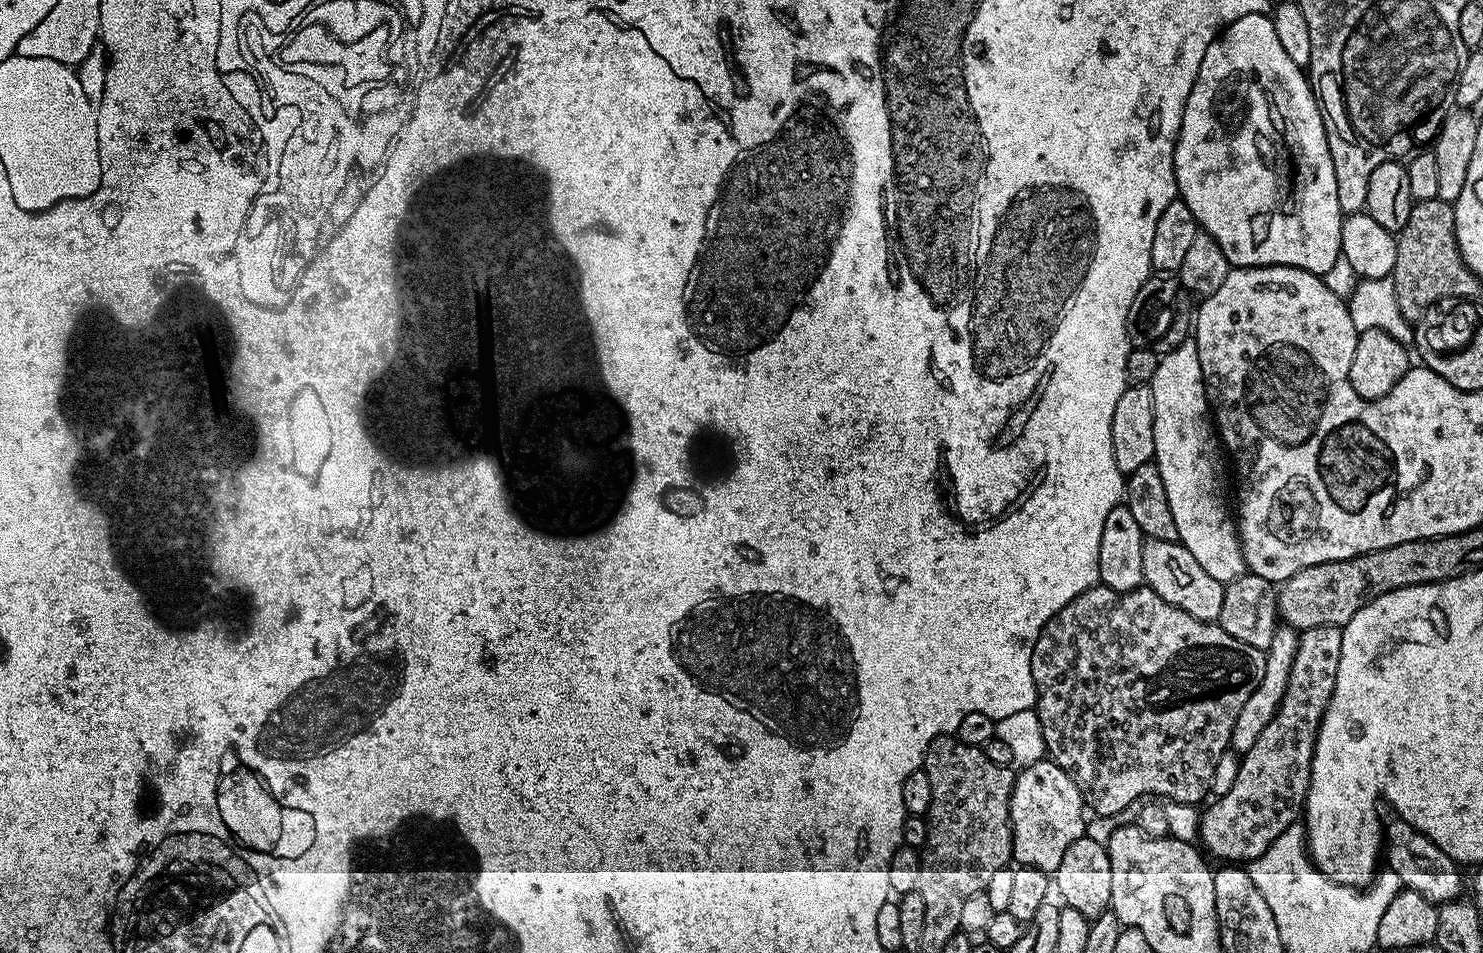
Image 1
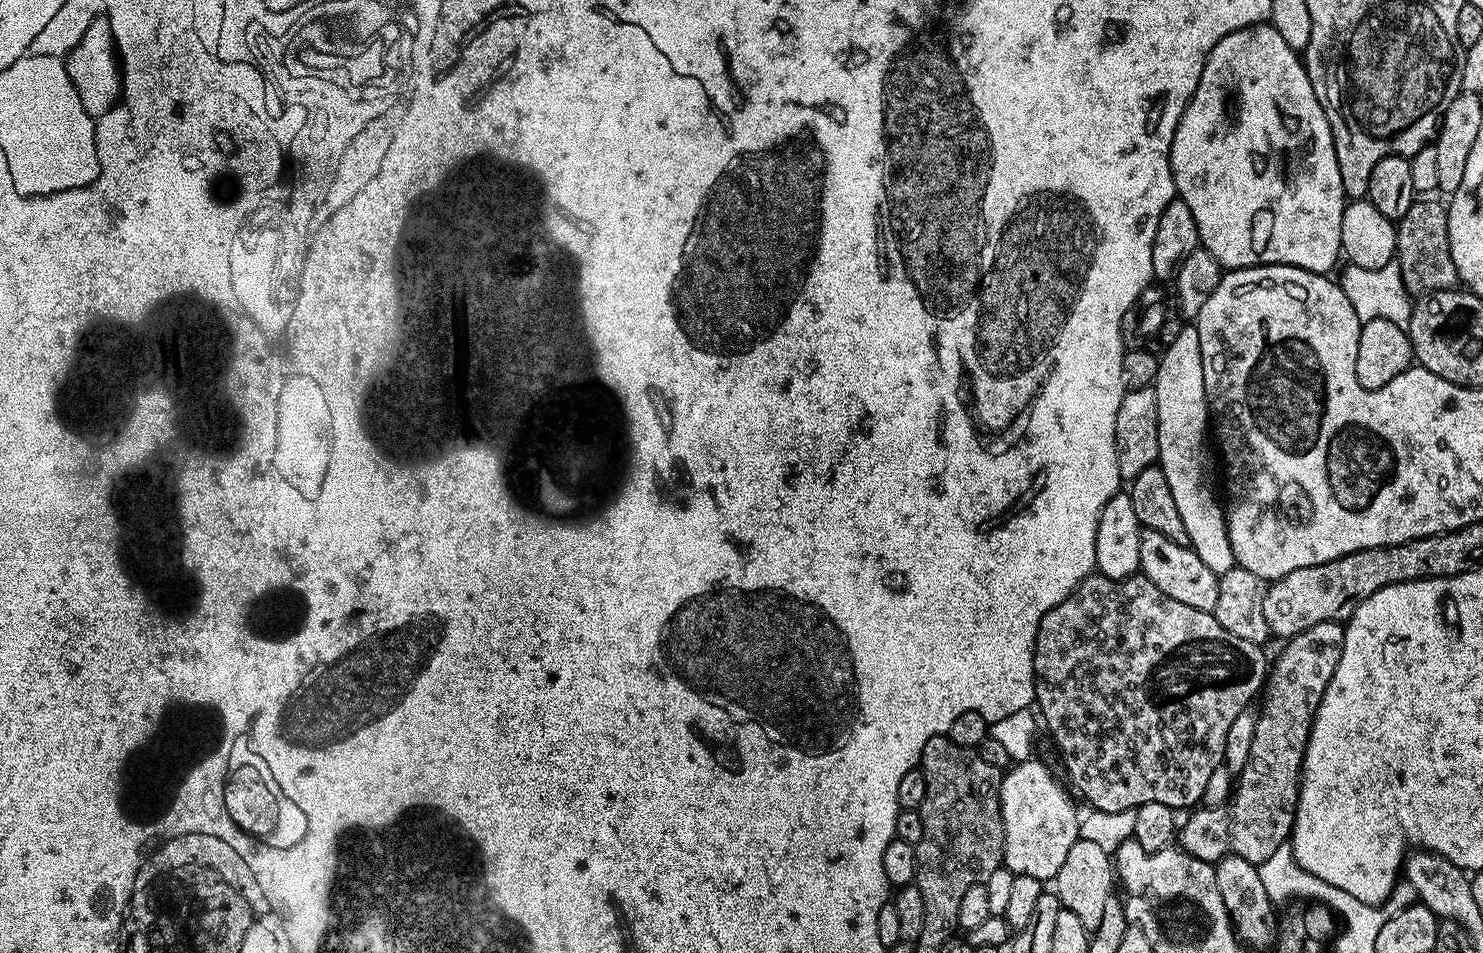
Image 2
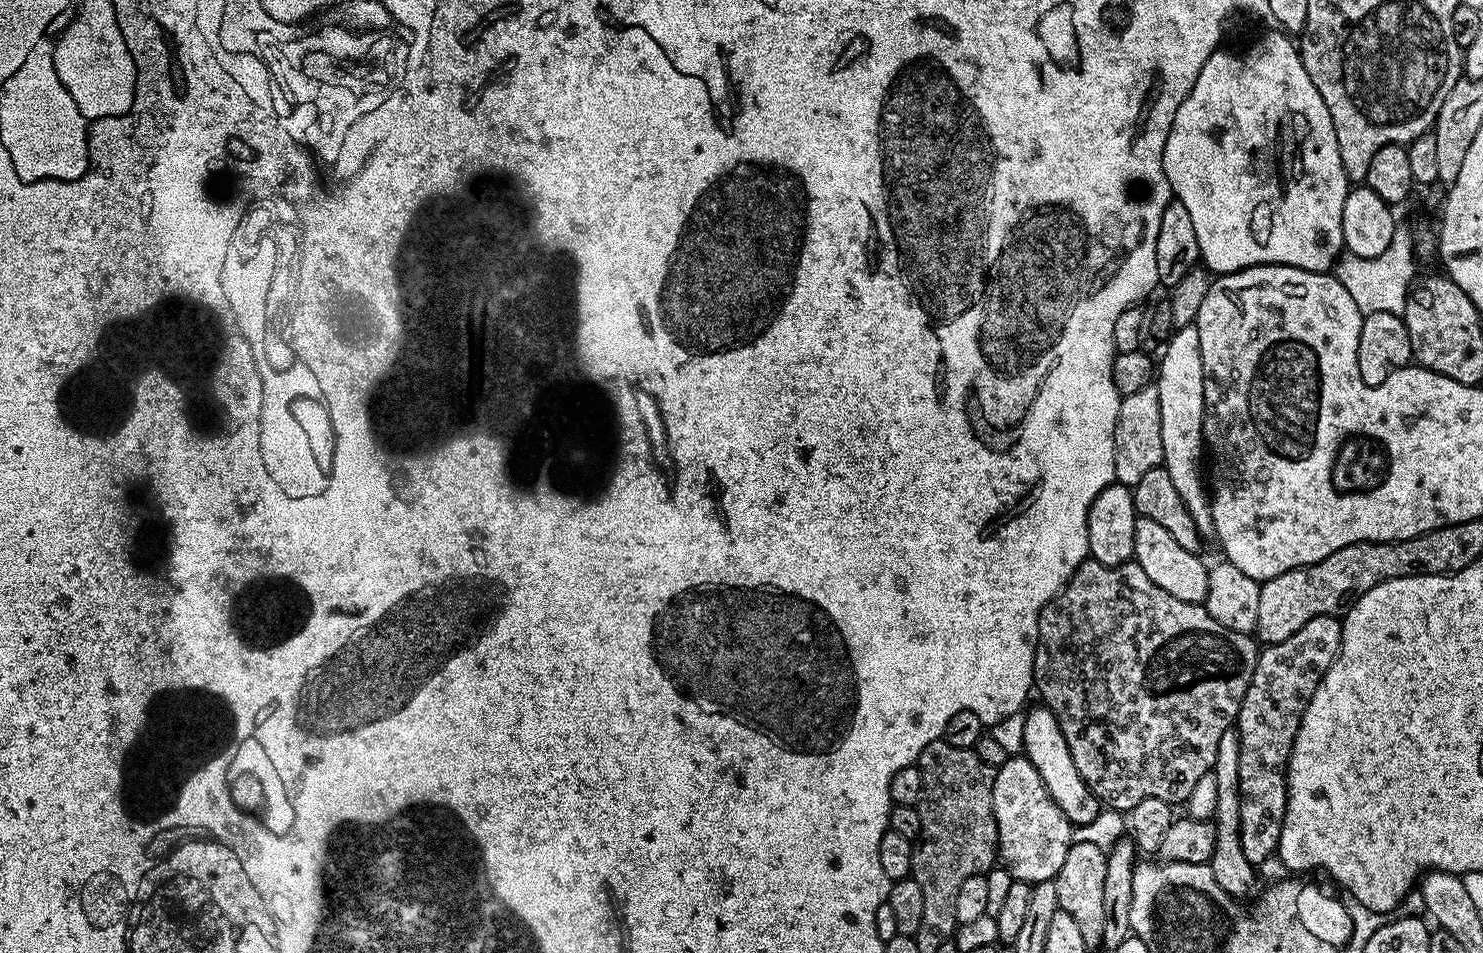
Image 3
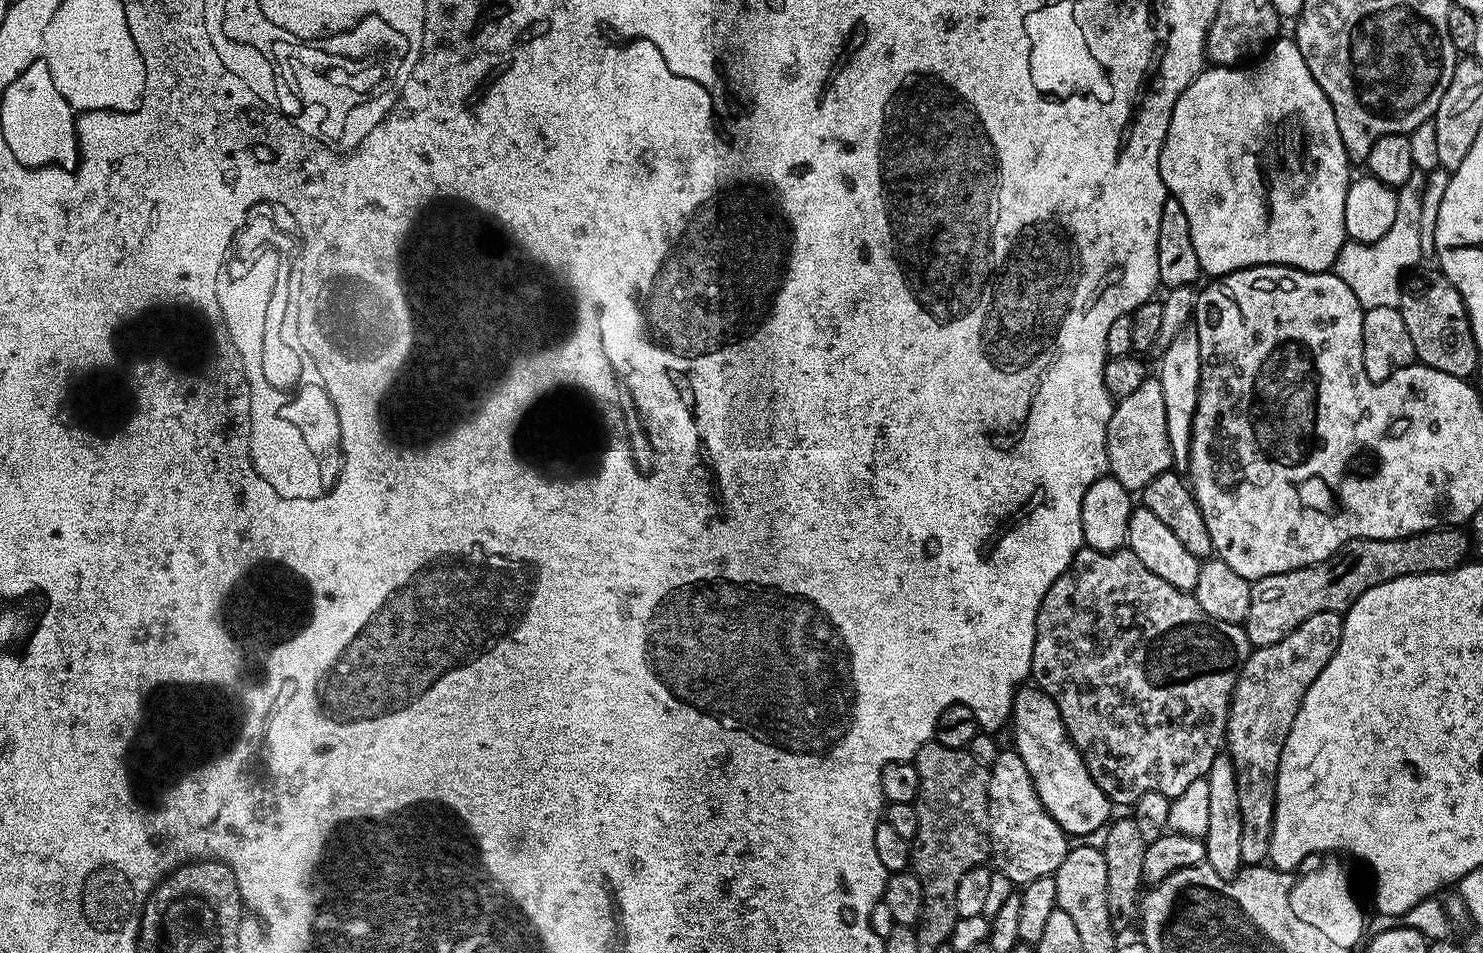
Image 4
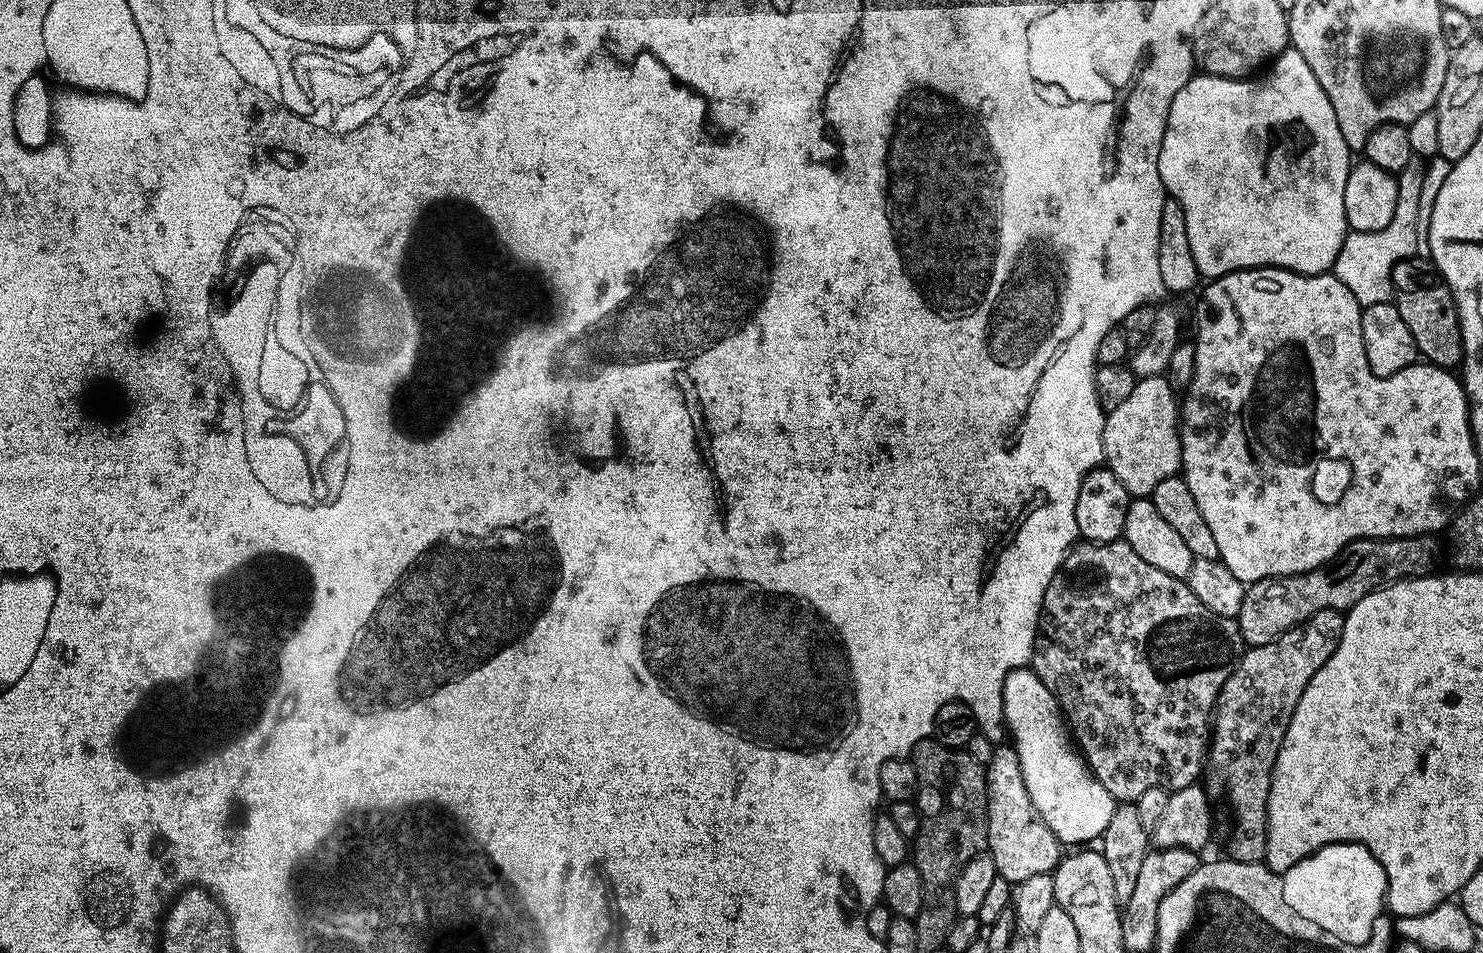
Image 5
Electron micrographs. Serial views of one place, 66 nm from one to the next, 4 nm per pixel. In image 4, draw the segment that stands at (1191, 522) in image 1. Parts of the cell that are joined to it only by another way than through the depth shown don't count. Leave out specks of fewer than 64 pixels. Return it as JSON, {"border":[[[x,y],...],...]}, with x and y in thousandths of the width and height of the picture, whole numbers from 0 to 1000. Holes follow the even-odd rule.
{"border":[[[806,342],[798,344],[792,354],[792,359],[782,370],[782,391],[781,398],[784,405],[784,421],[786,422],[786,455],[789,460],[790,486],[798,489],[801,486],[805,430],[808,426],[808,405],[811,388],[811,367],[808,363],[808,346]]]}

